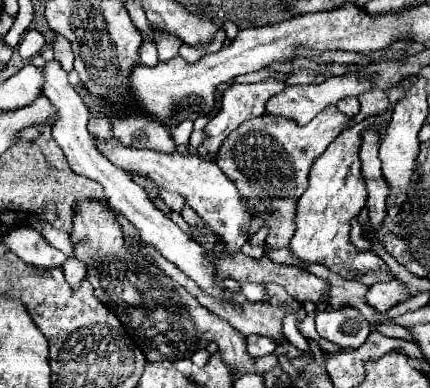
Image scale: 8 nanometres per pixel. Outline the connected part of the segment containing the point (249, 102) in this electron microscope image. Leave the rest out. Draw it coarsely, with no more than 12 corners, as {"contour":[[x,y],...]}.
{"contour":[[286,81],[232,83],[222,109],[204,127],[198,153],[216,153],[242,121],[264,115],[264,103]]}

